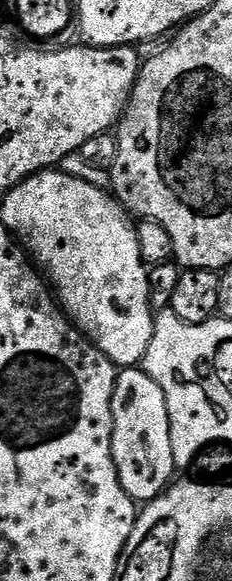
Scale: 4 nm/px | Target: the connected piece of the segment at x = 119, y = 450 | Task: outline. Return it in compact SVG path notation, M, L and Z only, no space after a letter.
M141 367L123 368L114 384L112 419L112 455L120 483L135 503L149 503L162 494L176 473L168 403L160 383Z

